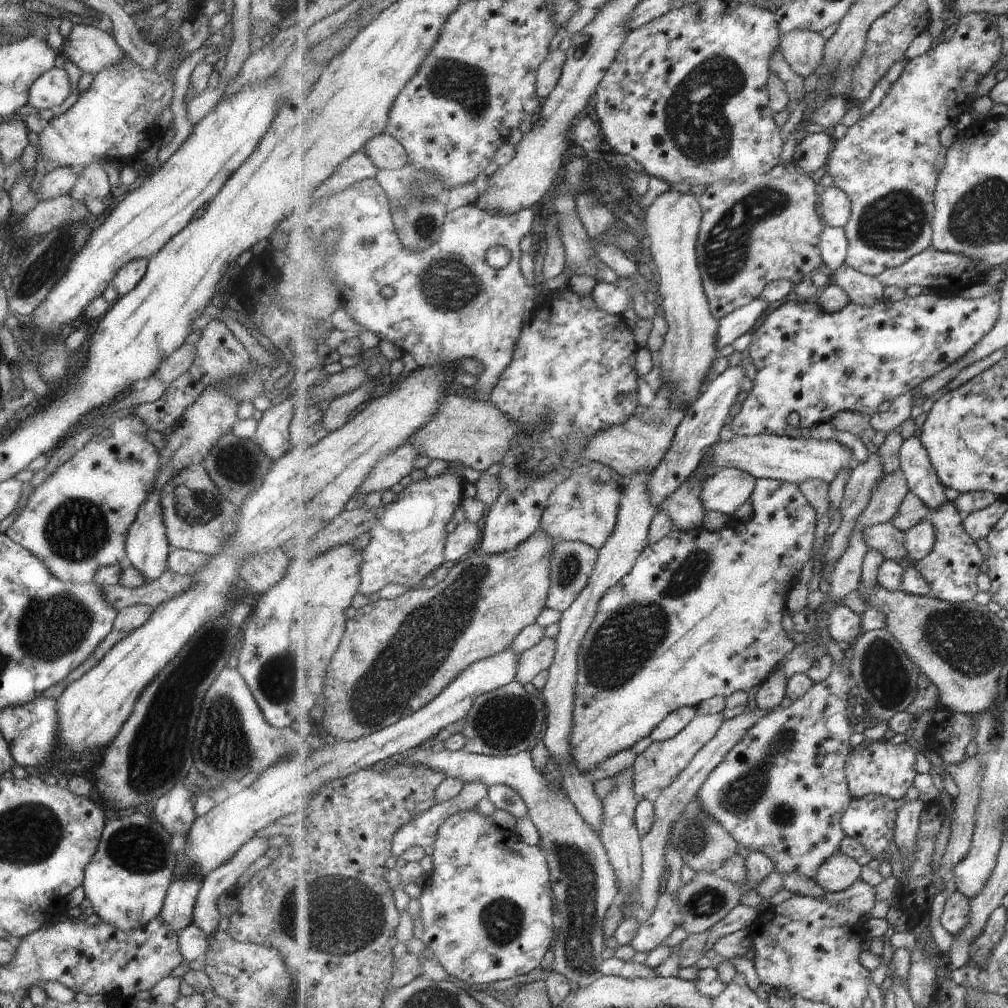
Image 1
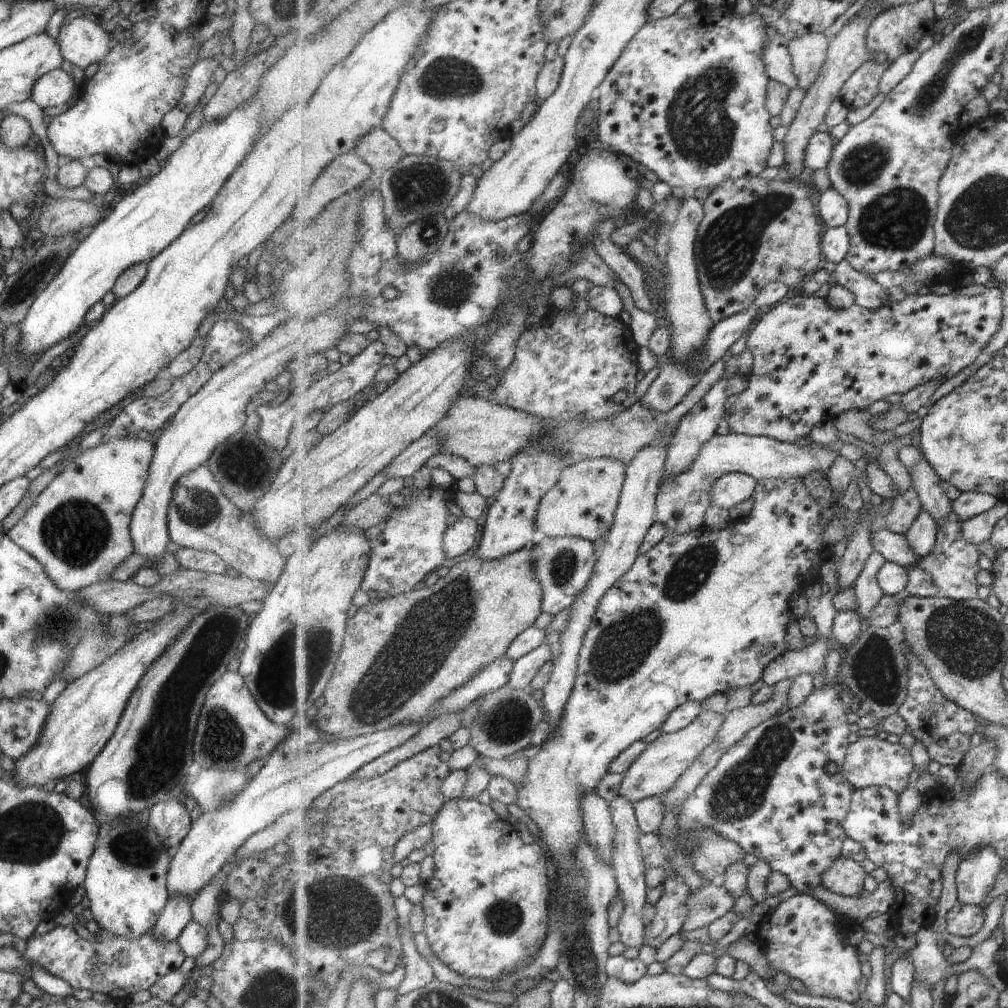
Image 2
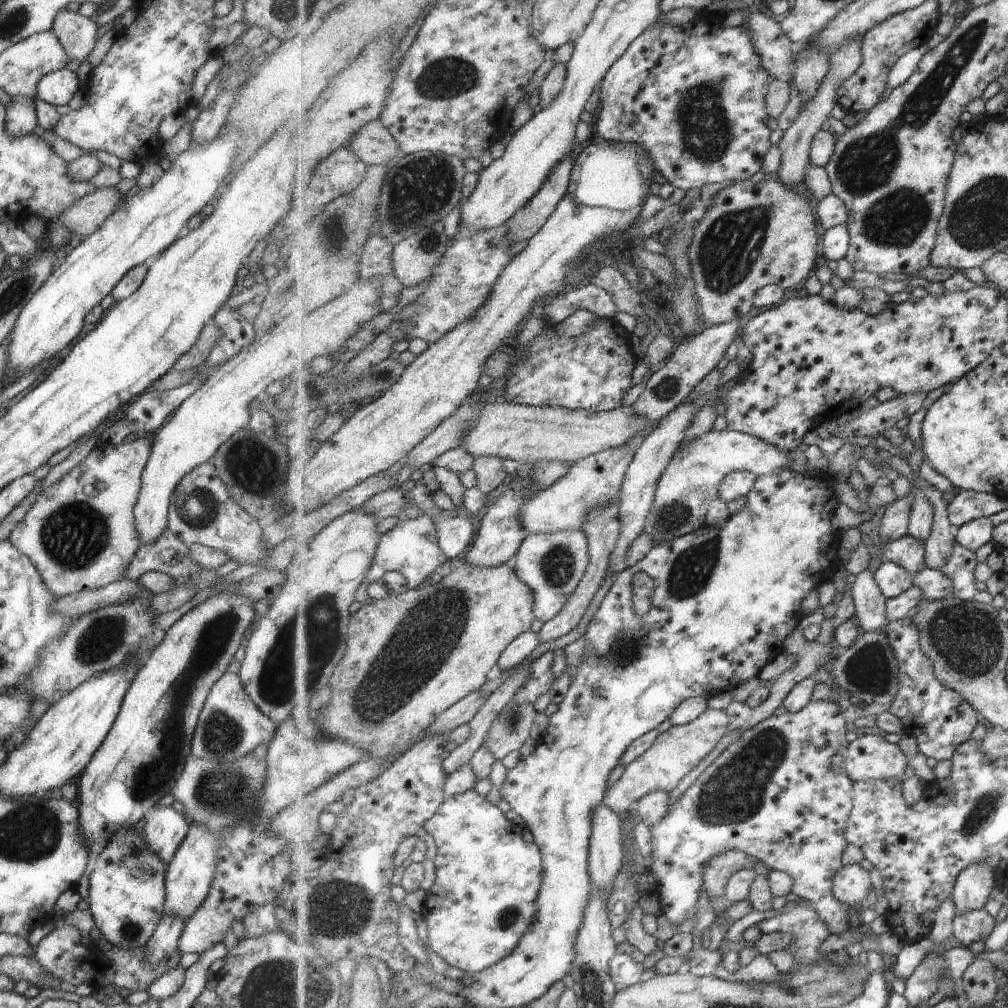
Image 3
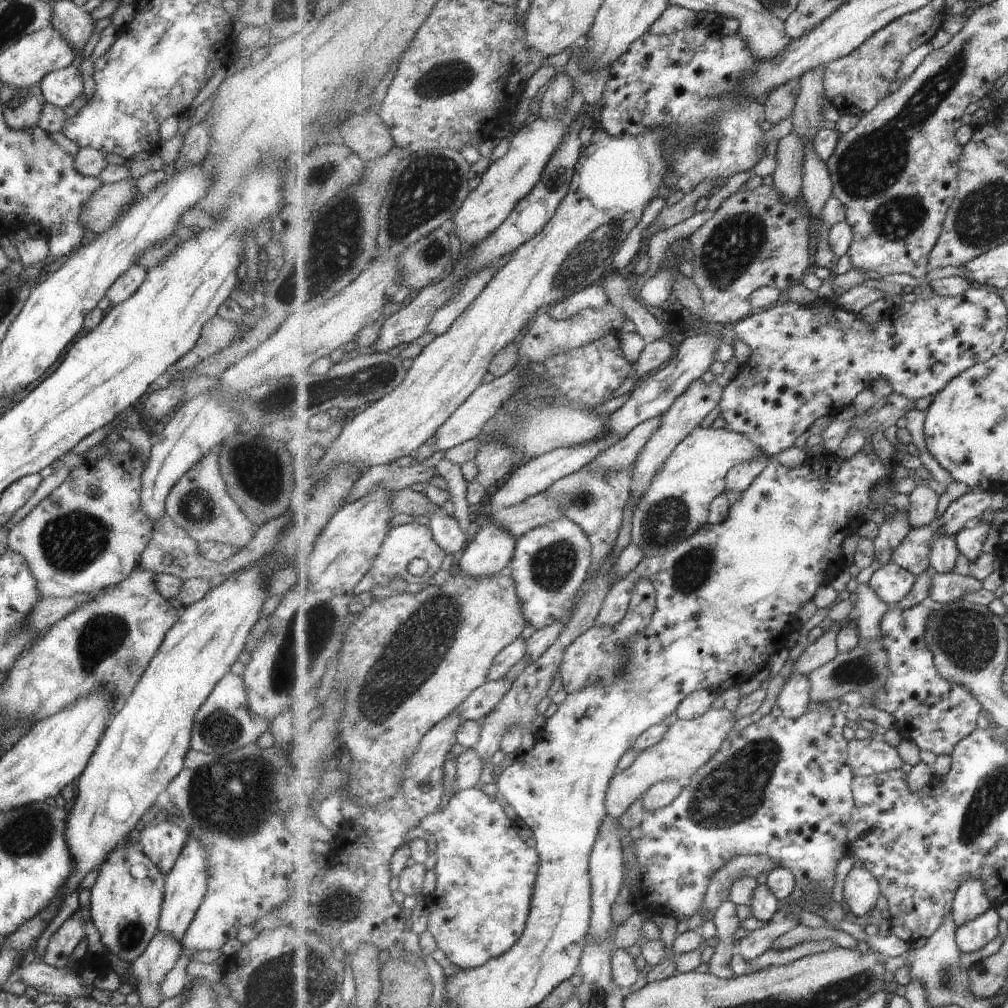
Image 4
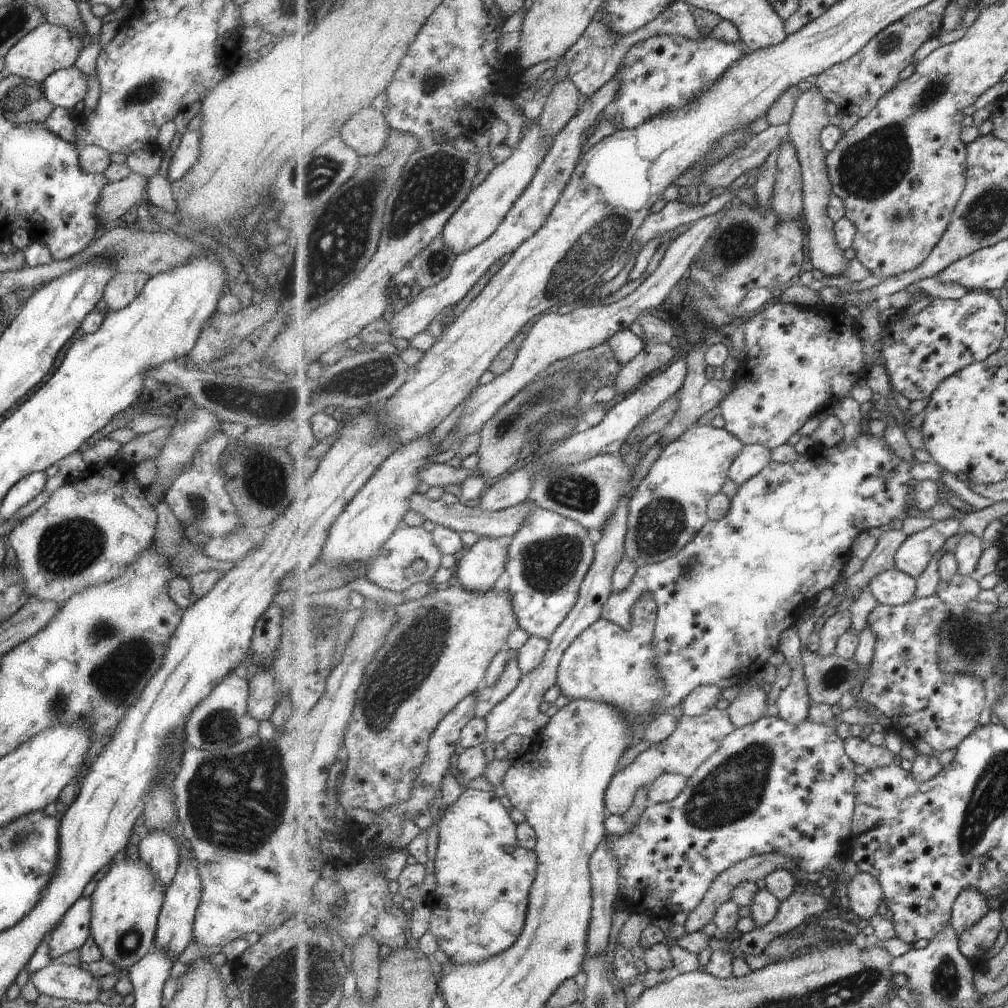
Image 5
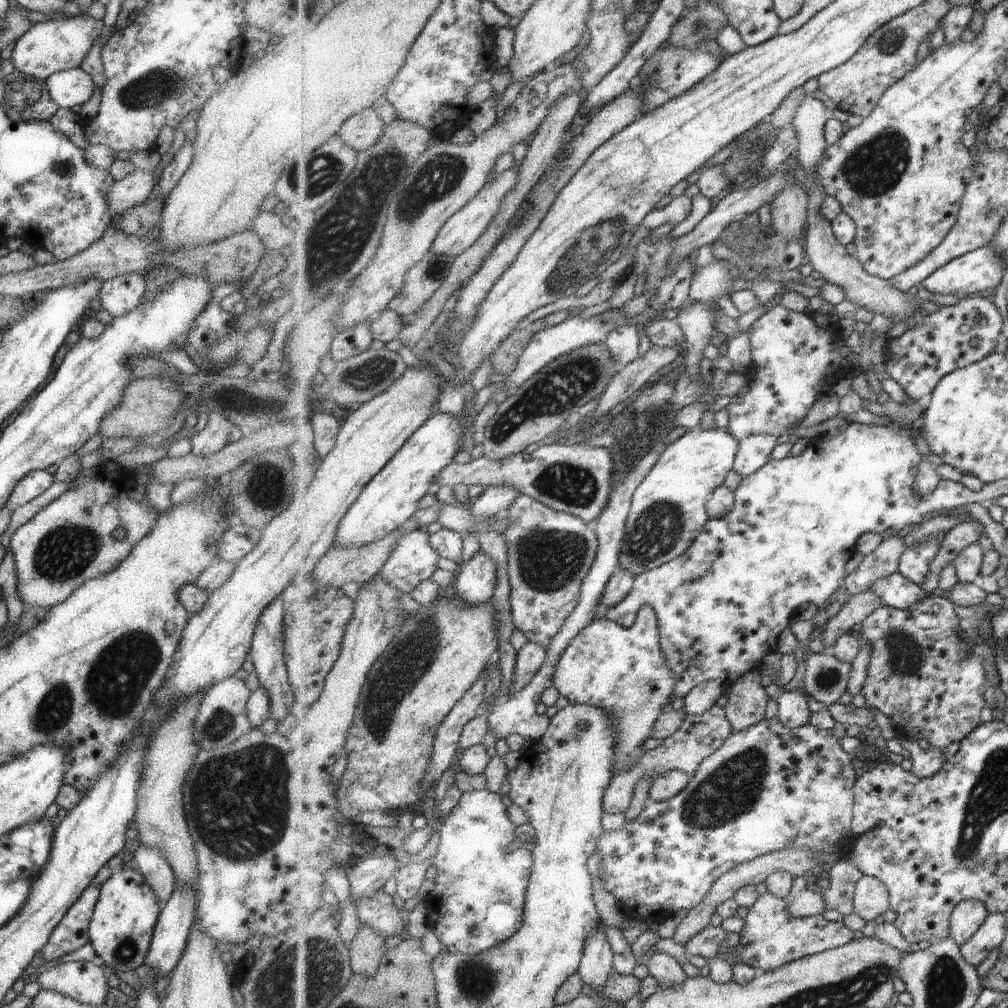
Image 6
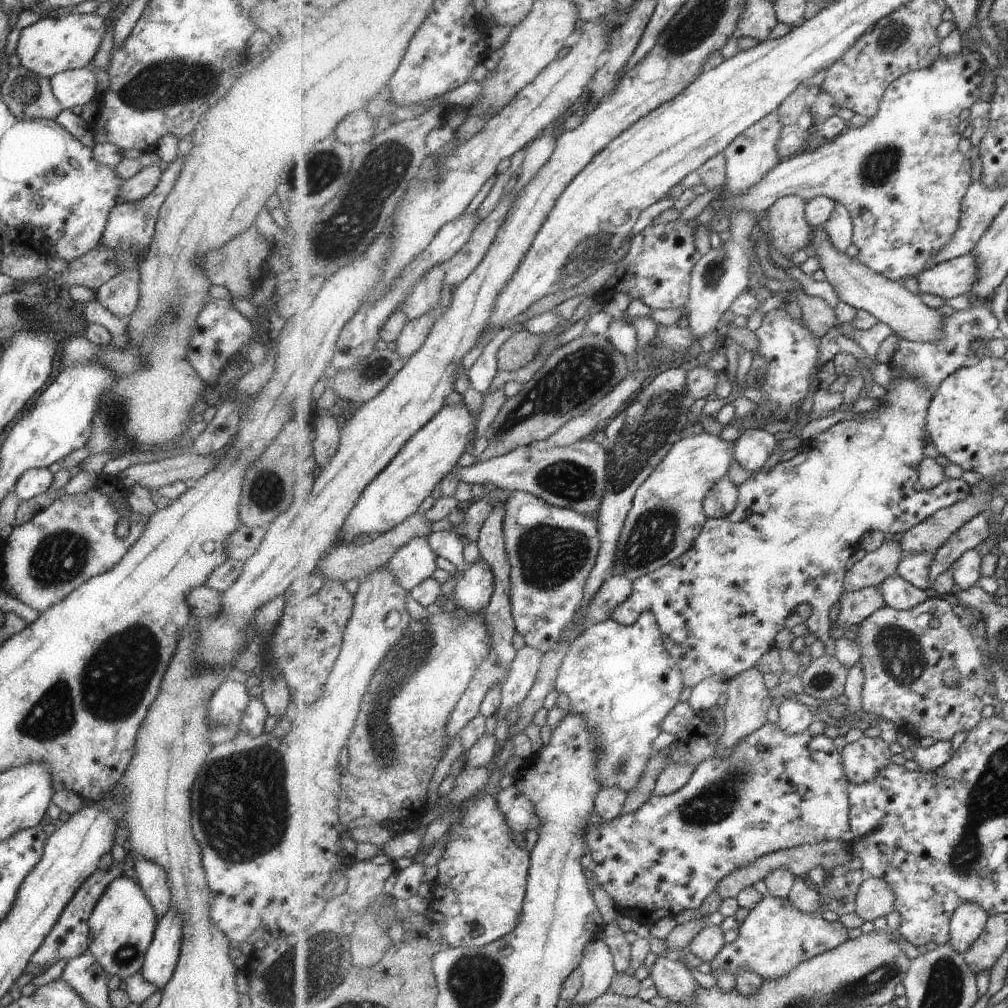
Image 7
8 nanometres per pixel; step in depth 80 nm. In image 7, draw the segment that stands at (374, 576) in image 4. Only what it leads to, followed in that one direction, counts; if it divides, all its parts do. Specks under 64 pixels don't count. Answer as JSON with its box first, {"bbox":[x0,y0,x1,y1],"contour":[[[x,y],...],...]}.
{"bbox":[387,538,437,592],"contour":[[[413,538],[393,556],[387,570],[398,579],[407,592],[413,591],[425,580],[434,577],[437,569],[437,554],[431,549],[428,538]]]}

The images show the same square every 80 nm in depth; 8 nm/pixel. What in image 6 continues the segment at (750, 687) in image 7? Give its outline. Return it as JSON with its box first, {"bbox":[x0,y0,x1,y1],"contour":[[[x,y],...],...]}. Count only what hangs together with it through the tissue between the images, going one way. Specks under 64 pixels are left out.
{"bbox":[725,669,770,733],"contour":[[[756,669],[728,688],[725,710],[732,728],[737,733],[760,724],[765,718],[770,697],[761,686],[763,674],[761,669]]]}

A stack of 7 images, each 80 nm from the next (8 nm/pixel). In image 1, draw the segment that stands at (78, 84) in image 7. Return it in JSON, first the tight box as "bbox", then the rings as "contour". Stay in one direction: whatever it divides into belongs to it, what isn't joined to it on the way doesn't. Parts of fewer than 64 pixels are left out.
{"bbox":[26,67,69,110],"contour":[[[51,67],[40,74],[29,87],[26,104],[39,110],[53,108],[69,96],[69,79],[64,69]]]}

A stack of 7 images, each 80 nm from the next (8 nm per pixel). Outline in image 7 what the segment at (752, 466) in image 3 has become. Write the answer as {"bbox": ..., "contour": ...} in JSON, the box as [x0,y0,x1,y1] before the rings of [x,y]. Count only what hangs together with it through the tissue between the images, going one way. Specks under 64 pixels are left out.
{"bbox":[612,433,736,583],"contour":[[[701,433],[691,438],[675,442],[667,457],[655,468],[651,477],[635,494],[632,512],[626,519],[618,544],[616,564],[612,575],[622,575],[633,583],[651,572],[683,557],[693,548],[697,534],[706,526],[708,517],[704,510],[707,494],[710,494],[717,482],[729,477],[731,464],[735,461],[736,442],[727,442],[711,434]]]}

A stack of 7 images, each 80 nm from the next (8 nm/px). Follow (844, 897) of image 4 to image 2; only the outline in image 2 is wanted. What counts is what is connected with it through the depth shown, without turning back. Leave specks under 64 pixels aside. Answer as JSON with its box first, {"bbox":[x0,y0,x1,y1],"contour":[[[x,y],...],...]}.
{"bbox":[823,857,867,897],"contour":[[[841,857],[823,876],[824,886],[846,897],[858,897],[864,892],[867,872],[859,862]]]}

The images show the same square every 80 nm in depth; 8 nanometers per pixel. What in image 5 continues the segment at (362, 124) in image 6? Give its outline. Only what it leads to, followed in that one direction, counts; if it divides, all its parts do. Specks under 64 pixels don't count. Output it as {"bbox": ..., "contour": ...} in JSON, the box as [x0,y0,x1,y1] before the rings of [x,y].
{"bbox":[341,107,391,157],"contour":[[[371,107],[361,110],[355,118],[351,118],[351,122],[347,122],[347,126],[343,126],[341,140],[360,157],[377,156],[387,148],[391,131],[385,115]]]}

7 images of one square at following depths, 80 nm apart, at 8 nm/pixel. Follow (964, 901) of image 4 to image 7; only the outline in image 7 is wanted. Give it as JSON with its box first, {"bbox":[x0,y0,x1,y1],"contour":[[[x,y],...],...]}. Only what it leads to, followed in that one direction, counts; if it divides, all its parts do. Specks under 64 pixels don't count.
{"bbox":[950,902,989,955],"contour":[[[967,902],[959,906],[950,925],[951,946],[965,955],[965,952],[978,941],[983,930],[986,930],[989,918],[987,910],[983,910],[983,906],[979,904]]]}

